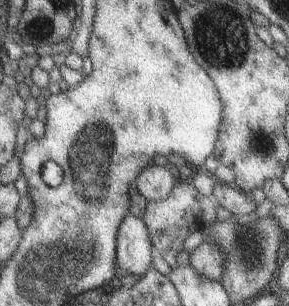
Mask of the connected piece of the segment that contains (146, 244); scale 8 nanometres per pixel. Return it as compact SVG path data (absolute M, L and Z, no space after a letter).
M130 211L122 218L116 233L115 264L119 270L139 277L152 268L151 242L146 225Z

